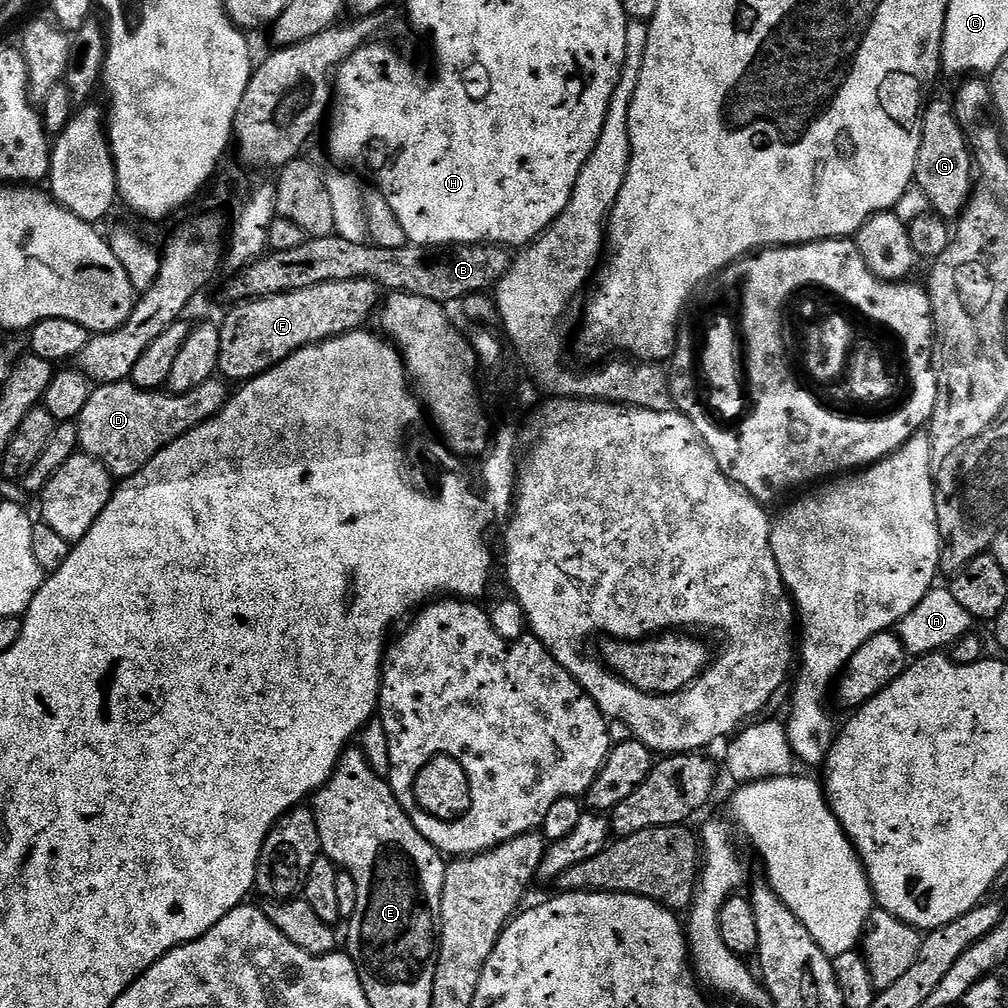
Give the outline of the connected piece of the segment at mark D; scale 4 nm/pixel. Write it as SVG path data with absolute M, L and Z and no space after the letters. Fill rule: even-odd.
M223 379L202 382L198 390L169 394L164 390L145 390L128 380L93 387L90 398L76 424L79 451L106 465L116 478L138 474L167 446L194 430L202 422L219 416L230 399L229 385Z

